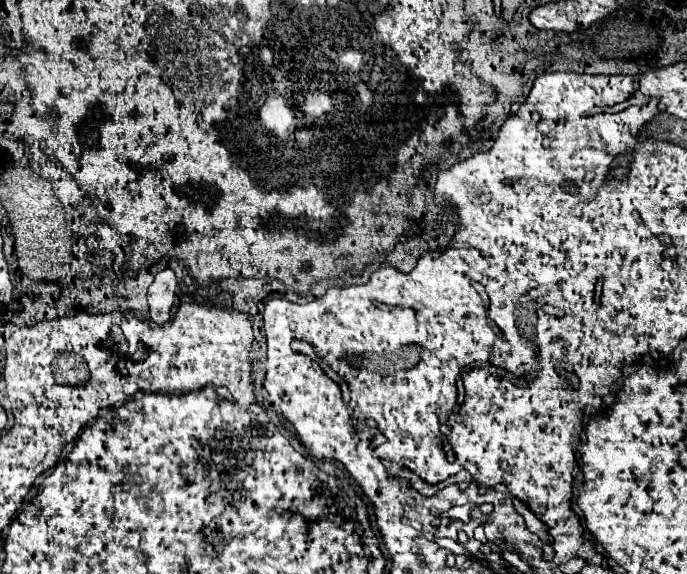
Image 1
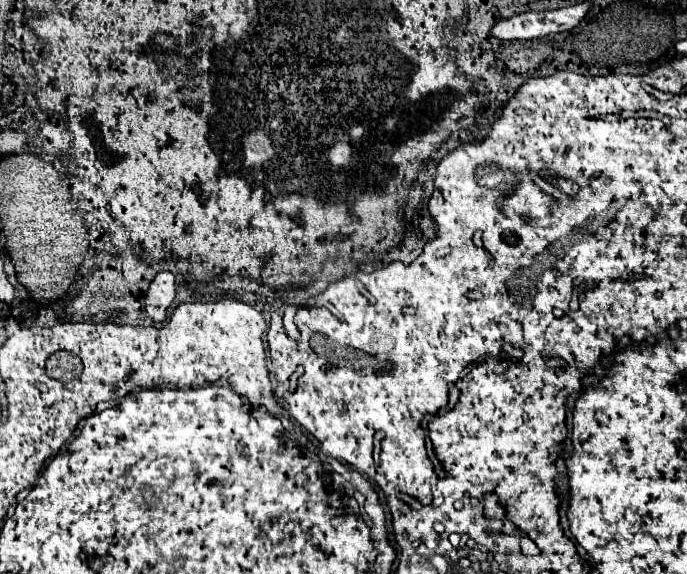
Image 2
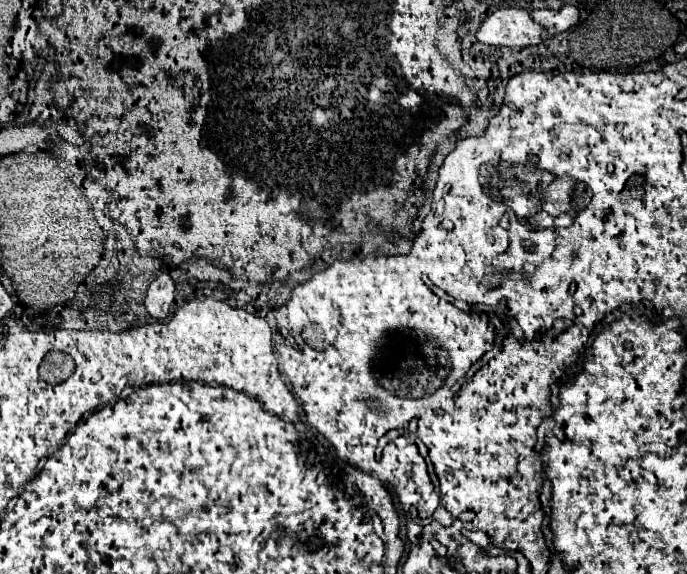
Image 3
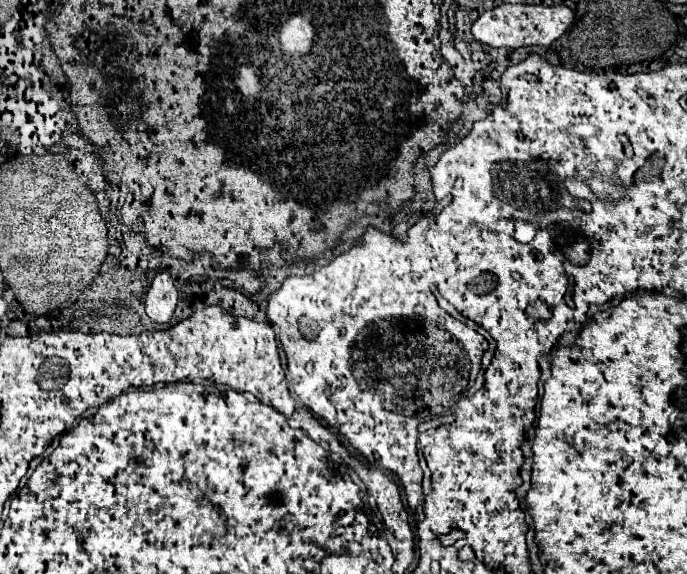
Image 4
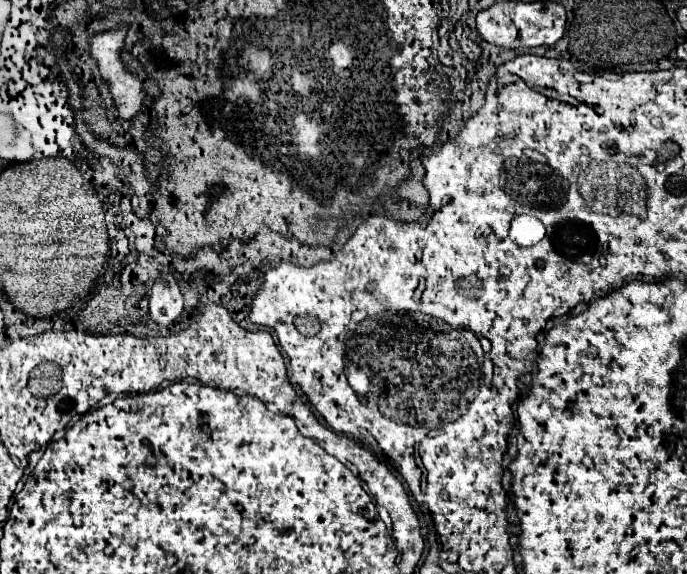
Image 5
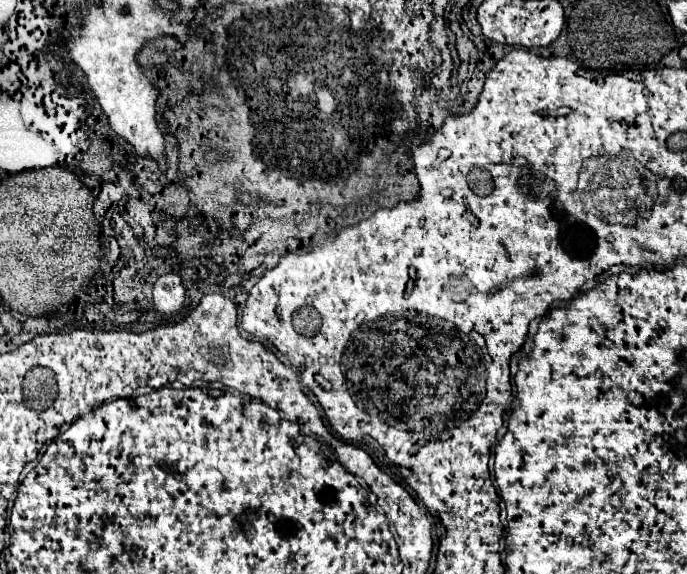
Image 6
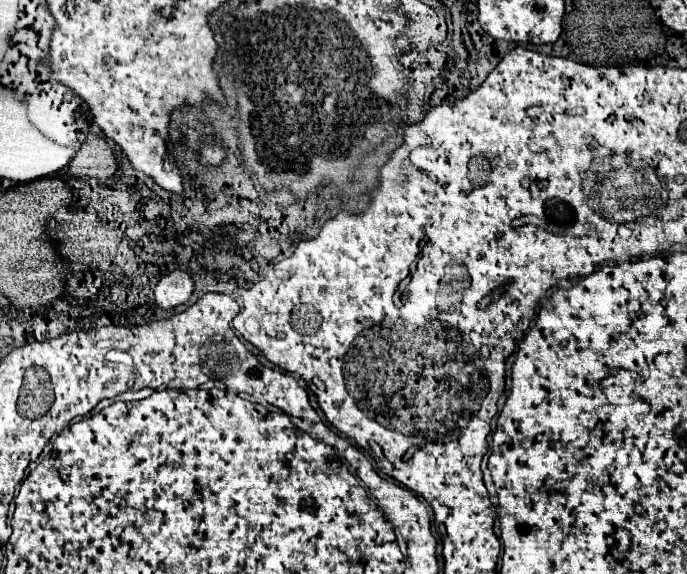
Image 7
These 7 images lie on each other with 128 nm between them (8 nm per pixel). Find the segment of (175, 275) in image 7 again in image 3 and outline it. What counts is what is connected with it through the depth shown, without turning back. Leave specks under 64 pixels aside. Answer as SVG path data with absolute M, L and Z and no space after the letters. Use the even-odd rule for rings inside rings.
M164 272L150 284L144 306L152 318L164 320L168 318L172 304L174 304L174 282L170 274Z

